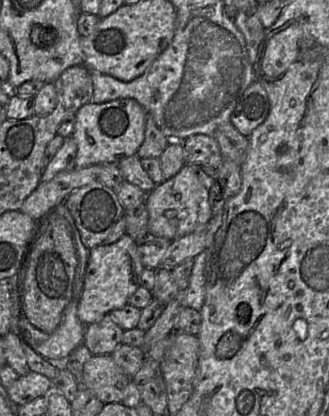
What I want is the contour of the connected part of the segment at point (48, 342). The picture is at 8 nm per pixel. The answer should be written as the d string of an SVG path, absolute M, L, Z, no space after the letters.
M17 296L17 299L20 305L20 334L17 336L20 338L20 340L26 340L30 346L45 359L66 358L75 348L84 342L85 325L79 320L77 316L77 307L79 301L70 301L64 310L62 320L57 329L53 333L47 334L30 323L23 310L23 300L21 301L19 296Z

